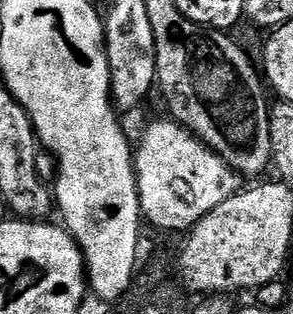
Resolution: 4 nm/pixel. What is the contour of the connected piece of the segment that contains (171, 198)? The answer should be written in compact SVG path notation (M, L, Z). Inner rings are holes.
M173 119L151 120L144 131L143 139L136 145L134 153L134 174L138 177L138 198L142 217L150 220L158 229L189 230L204 215L208 215L220 203L224 203L233 193L239 192L239 174L224 163L219 153L214 153L190 130Z

